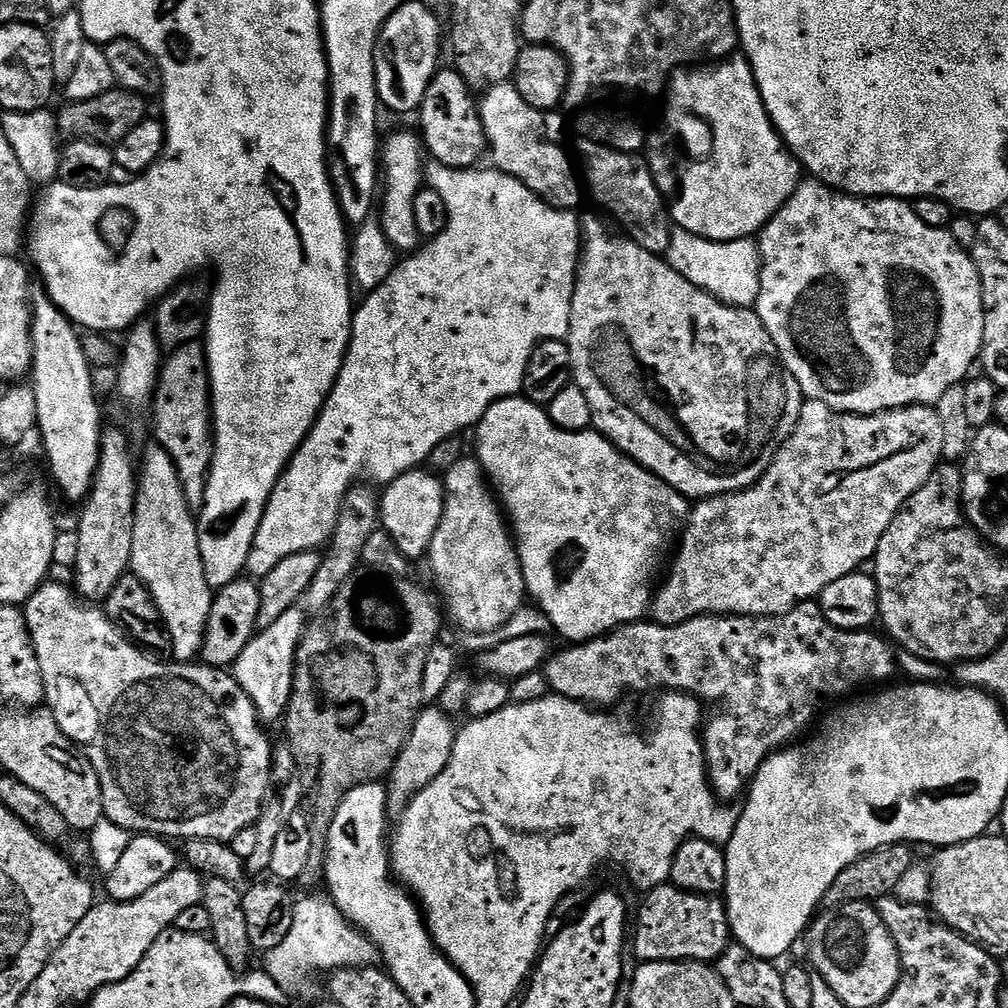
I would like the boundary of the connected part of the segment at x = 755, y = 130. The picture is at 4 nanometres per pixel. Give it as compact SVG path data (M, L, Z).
M743 54L733 55L725 58L711 66L689 66L687 68L677 68L672 73L671 80L668 81L666 89L666 101L668 105L664 108L664 121L660 124L660 129L651 133L646 144L646 163L652 176L656 179L656 184L660 188L665 201L670 209L671 219L677 229L693 232L695 236L702 236L705 240L723 242L725 240L743 240L752 238L769 224L772 216L782 208L787 200L796 192L796 187L802 183L802 165L791 152L783 138L772 124L770 114L762 102L762 94L758 90L758 82L754 78L754 70L750 66L748 57Z

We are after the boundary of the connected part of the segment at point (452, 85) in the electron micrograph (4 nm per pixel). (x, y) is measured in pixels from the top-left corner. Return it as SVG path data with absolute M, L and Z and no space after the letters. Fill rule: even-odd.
M440 70L433 76L420 103L418 117L422 144L435 163L451 168L475 168L481 163L480 155L486 152L486 137L477 101L472 101L472 96L473 89L469 88L459 72Z

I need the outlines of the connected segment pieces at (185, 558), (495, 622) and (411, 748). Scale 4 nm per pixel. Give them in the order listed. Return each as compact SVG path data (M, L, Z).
M159 446L146 449L144 461L141 459L138 464L130 568L134 575L148 587L162 614L164 624L168 627L168 636L172 639L172 656L180 662L195 661L201 655L204 646L204 631L208 625L214 592L209 588L204 577L204 563L200 557L193 509L184 497L184 487L180 485L180 475L170 454L165 448Z
M479 459L459 460L449 472L443 473L442 479L445 495L442 522L438 522L438 534L434 534L434 542L428 548L426 563L432 567L432 576L458 627L468 632L496 632L519 610L520 603L526 600L524 572L520 569L520 558L516 555L509 525L498 507L497 497L486 483L484 467Z
M428 706L416 717L408 741L400 751L400 756L392 763L392 770L386 777L386 793L388 799L388 815L399 818L404 815L408 803L417 796L450 762L452 751L456 745L457 725L452 725L447 715L439 707Z

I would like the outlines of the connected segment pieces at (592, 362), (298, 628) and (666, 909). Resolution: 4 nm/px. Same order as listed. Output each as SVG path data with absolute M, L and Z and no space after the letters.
M600 216L583 217L582 247L576 266L576 289L572 291L570 326L566 337L572 363L572 379L582 390L582 394L586 394L586 402L590 402L595 431L607 438L620 452L626 453L631 460L662 478L662 482L682 493L689 501L699 502L710 496L726 496L751 488L764 477L764 472L772 465L777 450L792 436L802 406L806 402L804 393L800 391L794 377L785 370L774 346L774 338L770 338L766 326L762 326L762 318L758 318L755 310L735 308L732 304L715 300L709 292L702 291L694 286L694 282L682 278L678 270L670 267L667 259L646 250L611 219L608 220L603 220Z
M297 606L286 610L278 622L269 628L261 628L253 636L252 641L242 650L234 665L234 675L242 690L254 702L256 711L260 713L261 721L281 719L282 713L288 707L288 700L292 696L292 673L296 666L296 649L300 646L300 639L304 637L306 627L306 612Z
M659 884L647 893L644 905L636 916L636 937L631 937L630 948L636 951L637 961L654 962L715 962L730 943L728 910L723 899L715 896L699 896L696 892L682 892L675 884Z

